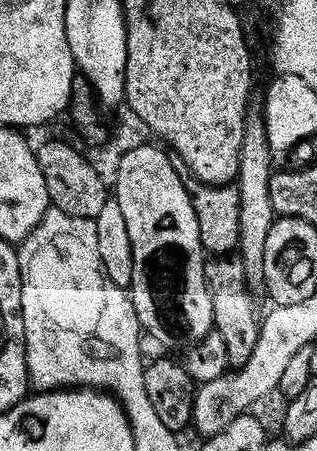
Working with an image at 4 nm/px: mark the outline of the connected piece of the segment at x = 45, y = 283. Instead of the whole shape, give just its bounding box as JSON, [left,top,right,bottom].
[17,208,144,392]

